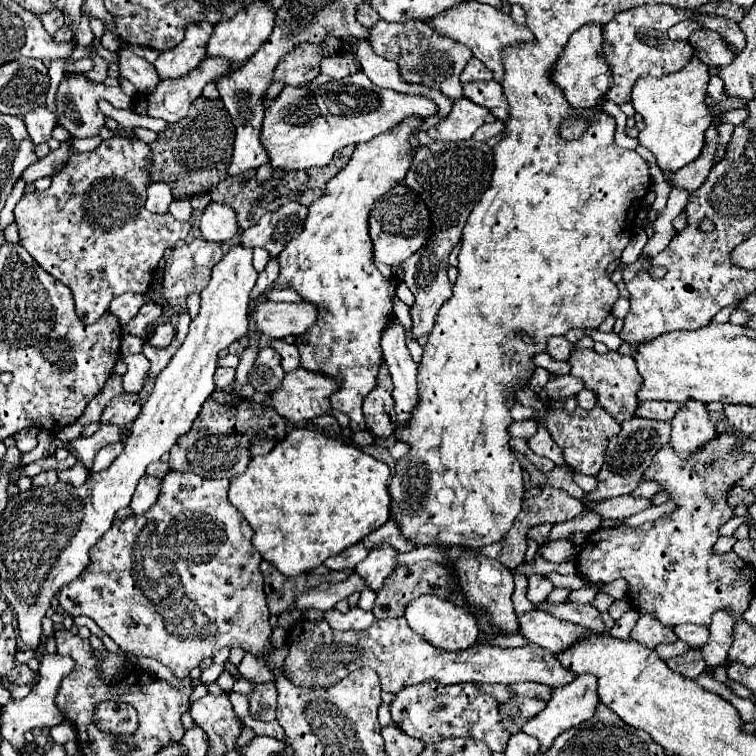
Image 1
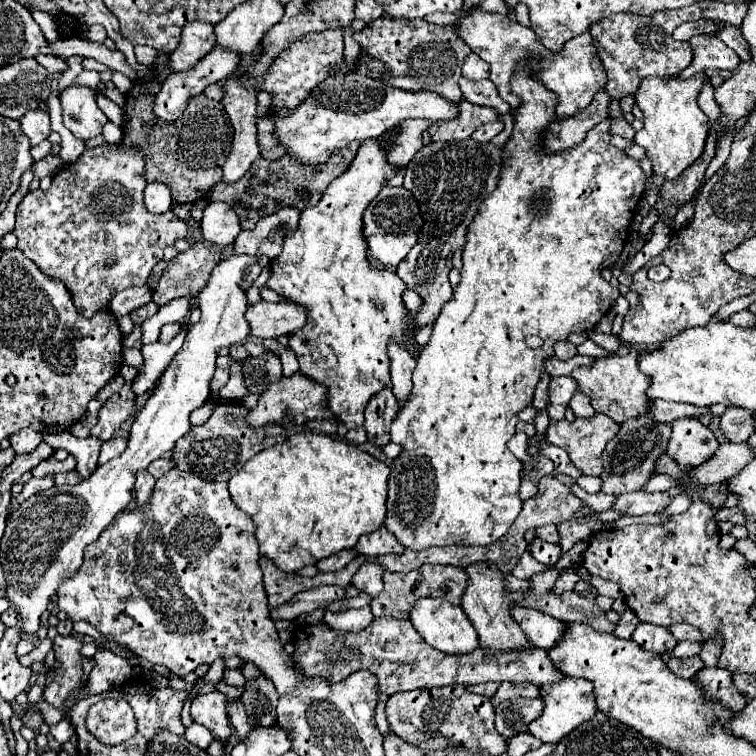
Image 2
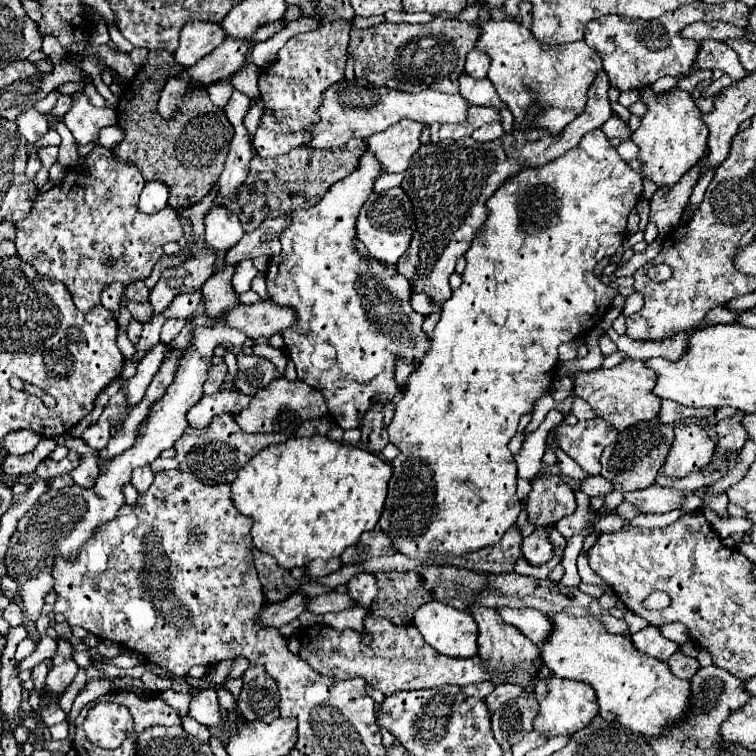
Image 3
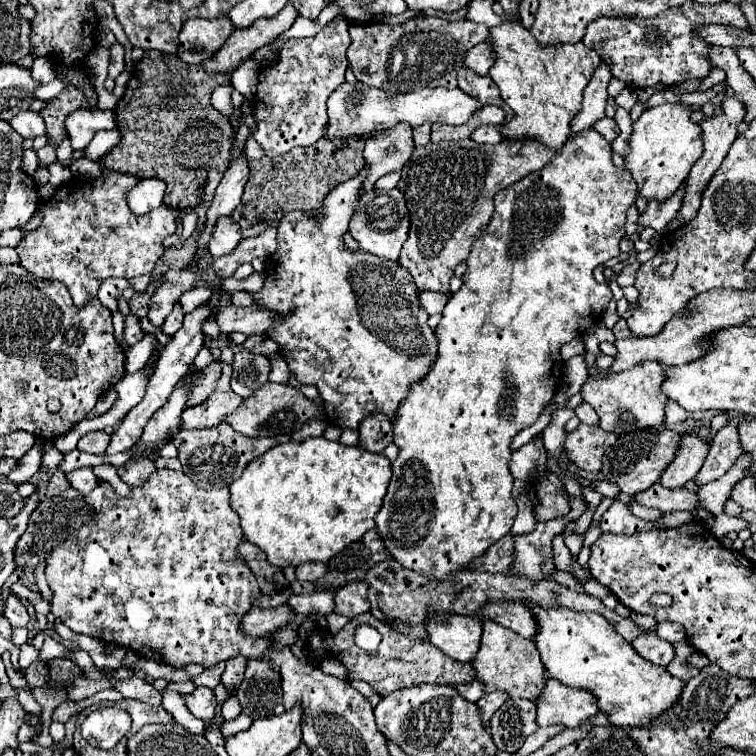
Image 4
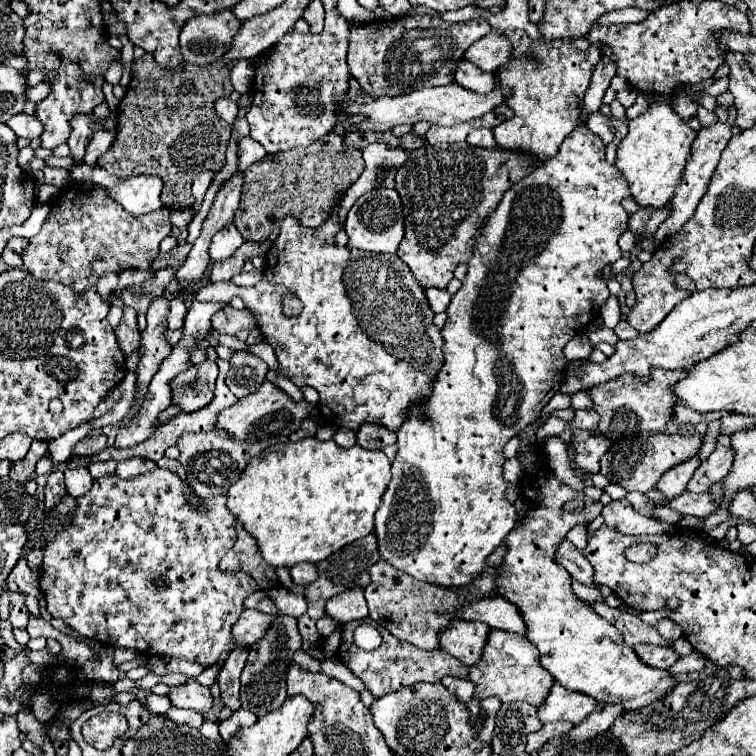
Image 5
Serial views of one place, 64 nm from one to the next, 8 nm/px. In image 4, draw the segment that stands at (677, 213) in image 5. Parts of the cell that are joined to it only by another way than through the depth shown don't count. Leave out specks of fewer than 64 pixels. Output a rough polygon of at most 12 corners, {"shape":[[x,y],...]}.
{"shape":[[736,94],[714,116],[692,116],[704,130],[704,154],[688,174],[672,230],[690,222],[700,194],[728,154],[746,106]]}

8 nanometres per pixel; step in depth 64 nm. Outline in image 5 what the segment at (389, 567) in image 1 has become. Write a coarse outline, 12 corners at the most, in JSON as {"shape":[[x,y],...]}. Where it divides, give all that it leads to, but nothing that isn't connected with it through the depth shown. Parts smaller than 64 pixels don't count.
{"shape":[[352,588],[326,602],[342,624],[368,616],[364,590]]}

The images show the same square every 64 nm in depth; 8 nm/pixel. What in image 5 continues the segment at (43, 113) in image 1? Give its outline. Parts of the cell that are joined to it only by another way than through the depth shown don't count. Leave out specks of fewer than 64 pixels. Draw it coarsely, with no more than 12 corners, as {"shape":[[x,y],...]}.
{"shape":[[34,114],[6,122],[18,138],[38,138],[44,130]]}

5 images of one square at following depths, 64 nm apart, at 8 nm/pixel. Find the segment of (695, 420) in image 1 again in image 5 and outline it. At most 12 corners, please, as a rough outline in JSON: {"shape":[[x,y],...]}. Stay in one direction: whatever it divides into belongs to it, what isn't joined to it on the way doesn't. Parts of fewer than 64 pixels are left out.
{"shape":[[698,454],[674,466],[656,488],[682,494],[698,466]]}

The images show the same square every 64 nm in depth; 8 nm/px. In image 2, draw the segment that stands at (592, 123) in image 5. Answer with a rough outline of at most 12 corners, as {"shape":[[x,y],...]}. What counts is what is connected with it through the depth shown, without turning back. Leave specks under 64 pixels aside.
{"shape":[[612,120],[612,134],[632,140],[634,128],[626,120]]}

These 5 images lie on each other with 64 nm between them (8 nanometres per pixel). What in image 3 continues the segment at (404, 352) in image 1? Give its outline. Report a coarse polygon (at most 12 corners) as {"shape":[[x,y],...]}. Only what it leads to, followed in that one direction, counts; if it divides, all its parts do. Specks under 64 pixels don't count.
{"shape":[[406,358],[396,362],[396,382],[402,390],[408,384],[412,366]]}

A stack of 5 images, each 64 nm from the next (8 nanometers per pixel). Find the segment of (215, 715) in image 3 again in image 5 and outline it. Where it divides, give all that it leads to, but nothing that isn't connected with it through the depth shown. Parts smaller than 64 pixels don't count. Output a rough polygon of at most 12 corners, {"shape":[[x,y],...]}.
{"shape":[[192,678],[174,686],[168,698],[174,706],[206,714],[214,704],[210,688]]}

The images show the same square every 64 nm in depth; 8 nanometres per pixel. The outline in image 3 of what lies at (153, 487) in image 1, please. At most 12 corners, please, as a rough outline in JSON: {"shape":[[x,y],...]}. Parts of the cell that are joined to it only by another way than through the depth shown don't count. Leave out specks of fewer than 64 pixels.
{"shape":[[150,466],[132,472],[132,484],[140,494],[154,482]]}

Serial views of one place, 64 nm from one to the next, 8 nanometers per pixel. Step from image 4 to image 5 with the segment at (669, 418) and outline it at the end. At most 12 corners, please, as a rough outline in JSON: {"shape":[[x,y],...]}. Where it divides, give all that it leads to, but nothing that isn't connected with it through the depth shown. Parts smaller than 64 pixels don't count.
{"shape":[[682,404],[674,406],[672,422],[698,424],[710,422],[712,414],[688,410]]}

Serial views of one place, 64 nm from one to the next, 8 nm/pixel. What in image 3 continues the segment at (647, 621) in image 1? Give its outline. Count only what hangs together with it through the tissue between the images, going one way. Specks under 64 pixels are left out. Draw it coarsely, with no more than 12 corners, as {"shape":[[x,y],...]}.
{"shape":[[646,626],[632,634],[640,652],[666,662],[678,644],[664,638],[660,628]]}

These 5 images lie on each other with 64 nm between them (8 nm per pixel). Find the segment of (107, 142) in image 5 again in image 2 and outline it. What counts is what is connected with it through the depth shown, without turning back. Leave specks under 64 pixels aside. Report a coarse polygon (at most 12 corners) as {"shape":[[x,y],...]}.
{"shape":[[104,124],[102,134],[108,142],[122,140],[122,128]]}

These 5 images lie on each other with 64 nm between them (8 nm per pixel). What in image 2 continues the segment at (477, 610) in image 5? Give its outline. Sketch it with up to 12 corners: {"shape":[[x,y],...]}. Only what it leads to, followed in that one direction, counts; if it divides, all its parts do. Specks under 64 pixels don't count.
{"shape":[[514,606],[528,642],[554,648],[568,630],[540,610]]}

